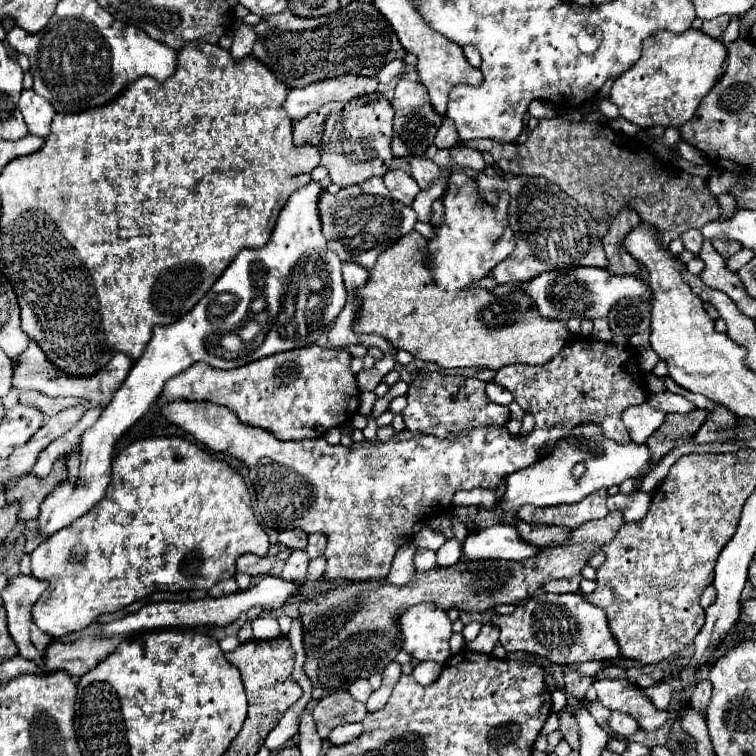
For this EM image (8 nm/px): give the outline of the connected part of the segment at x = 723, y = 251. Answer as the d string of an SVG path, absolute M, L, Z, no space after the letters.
M711 240L713 242L713 246L715 246L715 250L723 256L723 258L729 258L729 256L733 256L735 252L739 252L743 246L741 244L737 244L737 242L733 242L733 240Z

